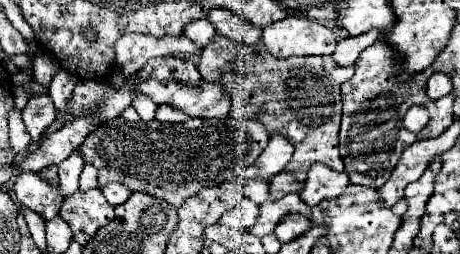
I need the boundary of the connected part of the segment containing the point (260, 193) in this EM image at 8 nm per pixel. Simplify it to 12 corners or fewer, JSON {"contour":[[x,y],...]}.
{"contour":[[252,180],[244,194],[260,206],[268,200],[268,184]]}

